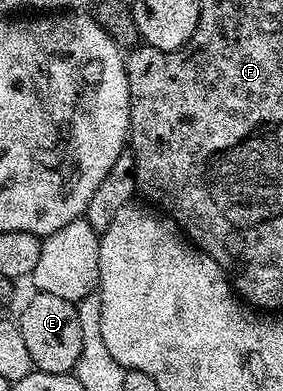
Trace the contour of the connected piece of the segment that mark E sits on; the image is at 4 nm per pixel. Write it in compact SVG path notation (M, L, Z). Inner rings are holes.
M43 291L31 296L22 316L17 316L16 319L20 334L24 337L24 345L28 348L28 357L32 357L34 367L44 373L71 374L78 363L81 345L84 343L77 306L64 301L64 297L52 297L52 293Z

